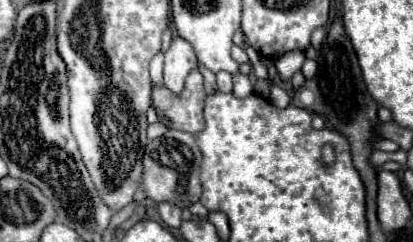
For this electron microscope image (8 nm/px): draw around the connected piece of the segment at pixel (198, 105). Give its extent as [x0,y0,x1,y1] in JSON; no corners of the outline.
[151,70,205,134]

